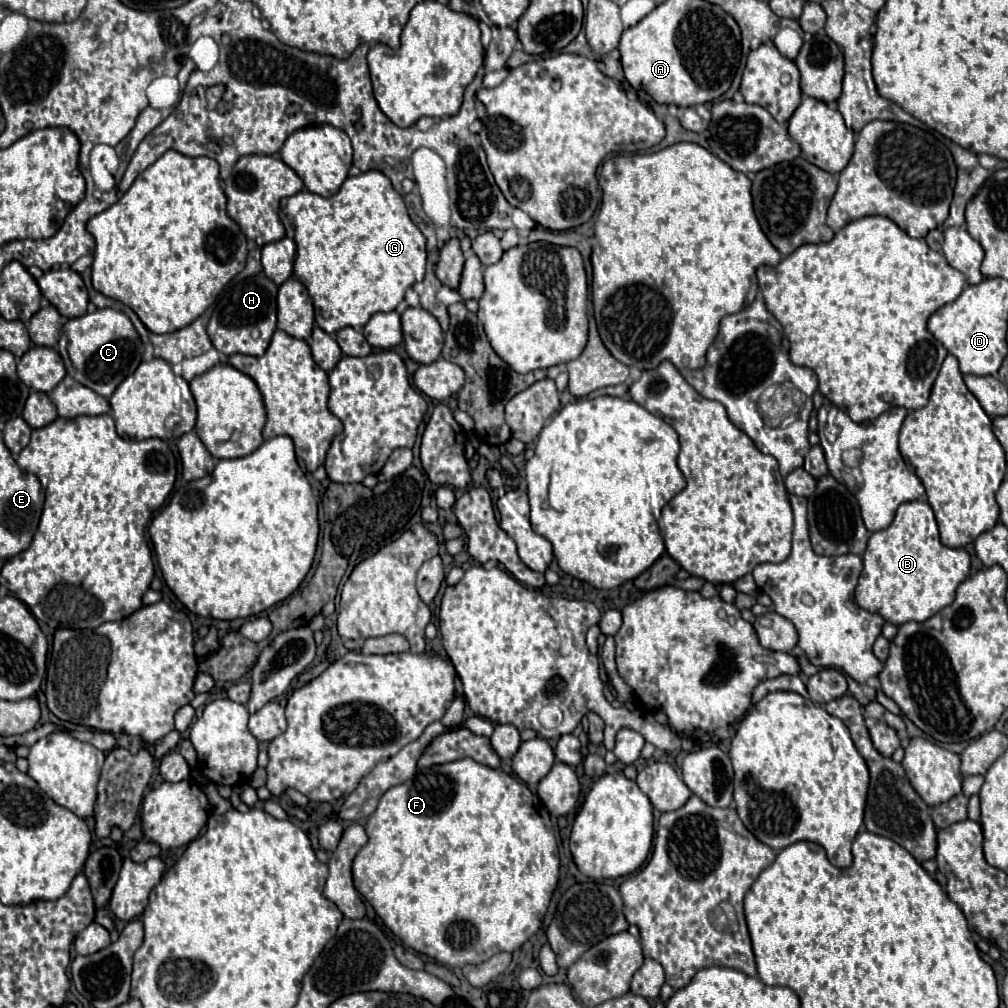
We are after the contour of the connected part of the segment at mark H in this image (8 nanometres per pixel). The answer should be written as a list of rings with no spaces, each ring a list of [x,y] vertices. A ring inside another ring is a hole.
[[[262,272],[256,276],[248,276],[240,282],[228,284],[220,294],[212,318],[208,322],[208,334],[214,348],[226,356],[236,352],[248,356],[262,356],[276,330],[276,292],[278,286]],[[254,330],[260,332],[258,338],[252,336]]]

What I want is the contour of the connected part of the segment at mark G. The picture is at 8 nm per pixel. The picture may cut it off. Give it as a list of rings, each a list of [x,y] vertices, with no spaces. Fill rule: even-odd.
[[[380,170],[346,178],[342,188],[328,198],[308,190],[284,198],[280,202],[280,220],[286,230],[292,230],[296,242],[294,278],[306,286],[312,296],[316,324],[328,334],[346,326],[362,330],[372,314],[392,312],[404,300],[406,290],[424,279],[426,238],[410,220],[402,196]]]

